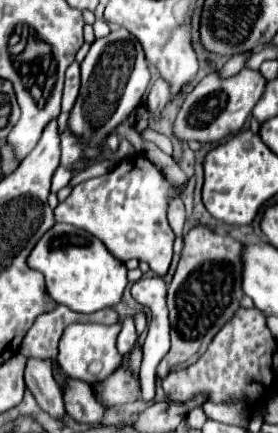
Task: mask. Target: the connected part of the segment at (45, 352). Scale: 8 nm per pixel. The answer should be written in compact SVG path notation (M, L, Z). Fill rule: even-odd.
M56 305L50 313L36 317L34 325L26 333L19 352L27 358L55 359L58 355L58 343L64 329L72 323L116 323L118 313L114 309L102 309L92 315L74 313L64 305Z

